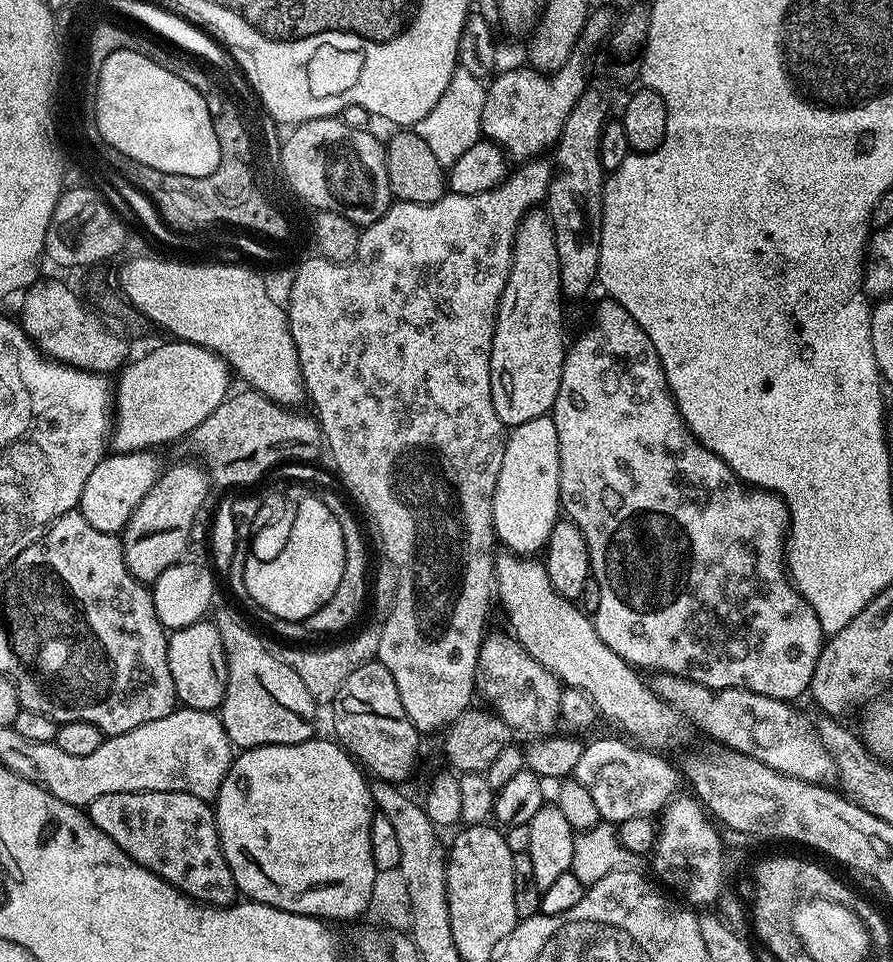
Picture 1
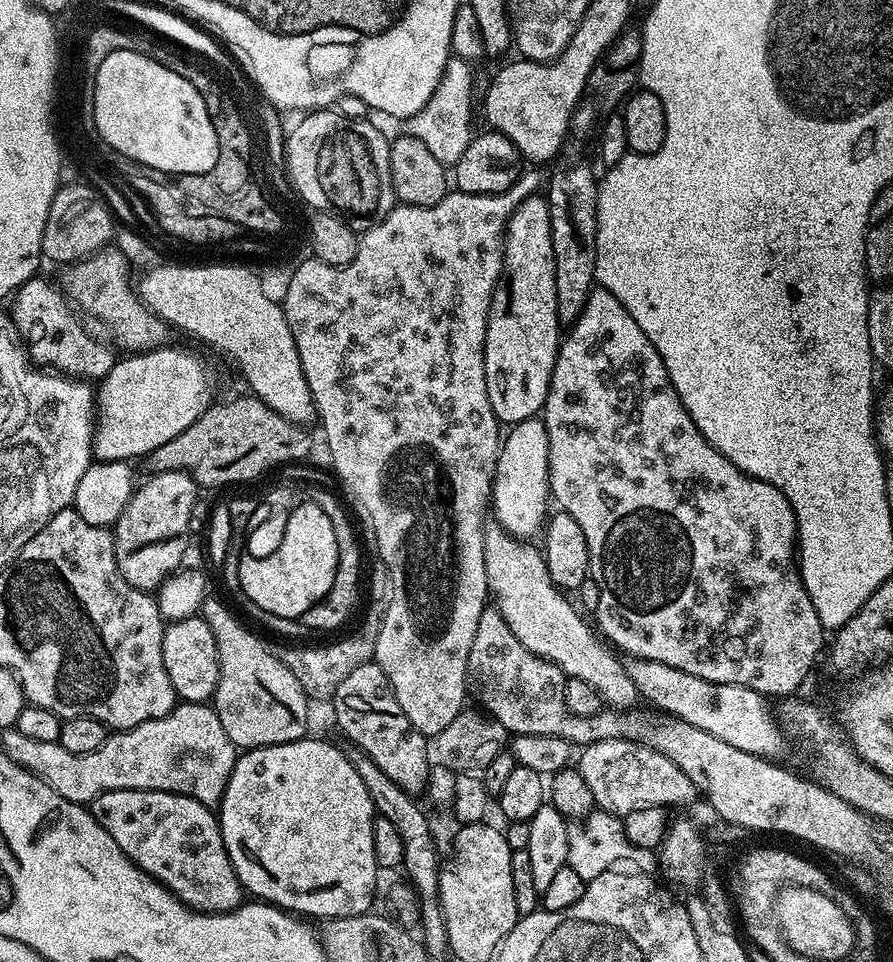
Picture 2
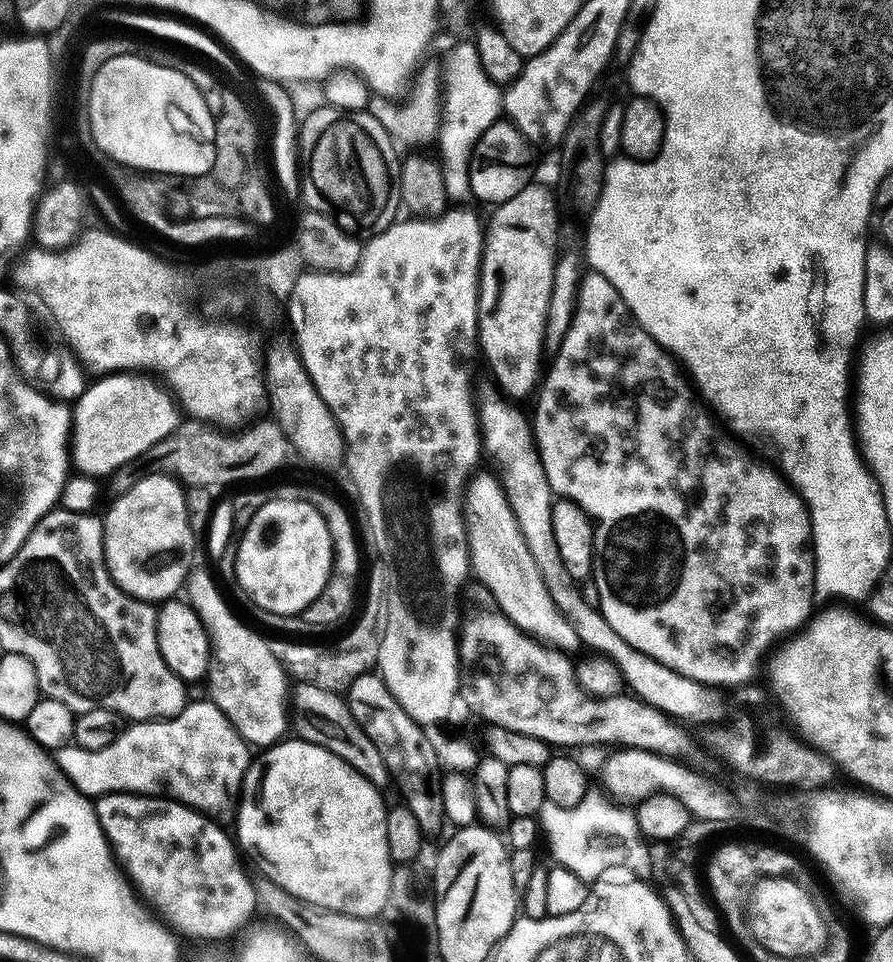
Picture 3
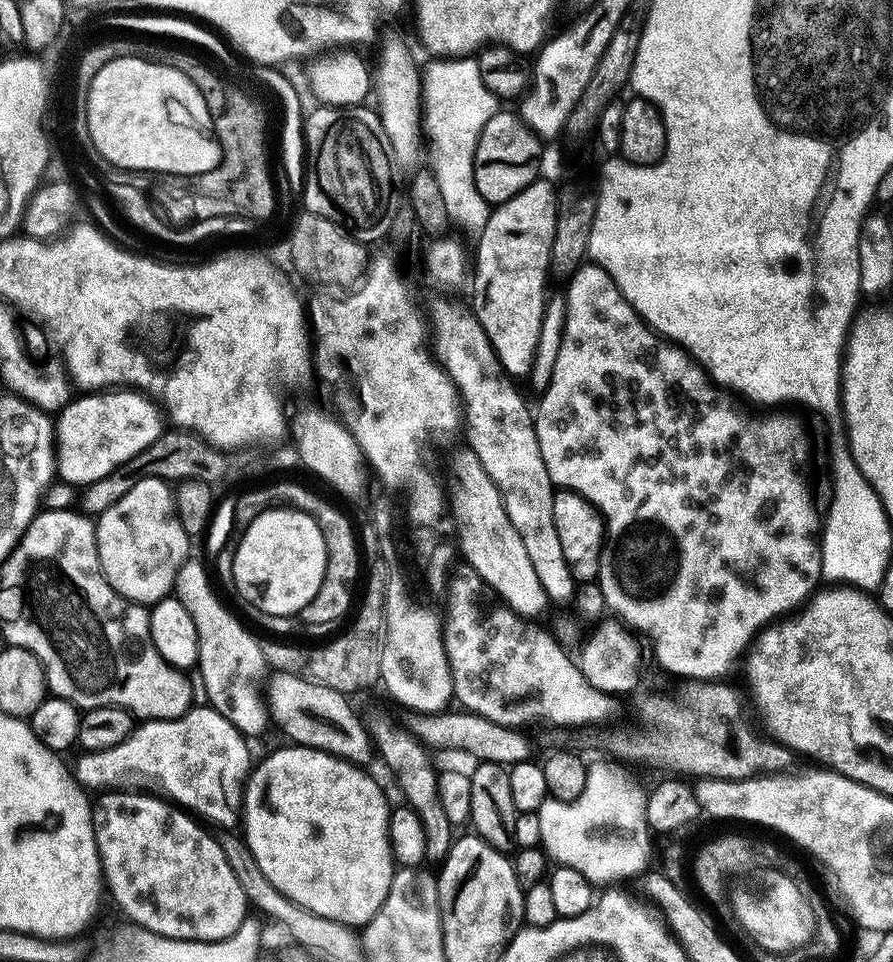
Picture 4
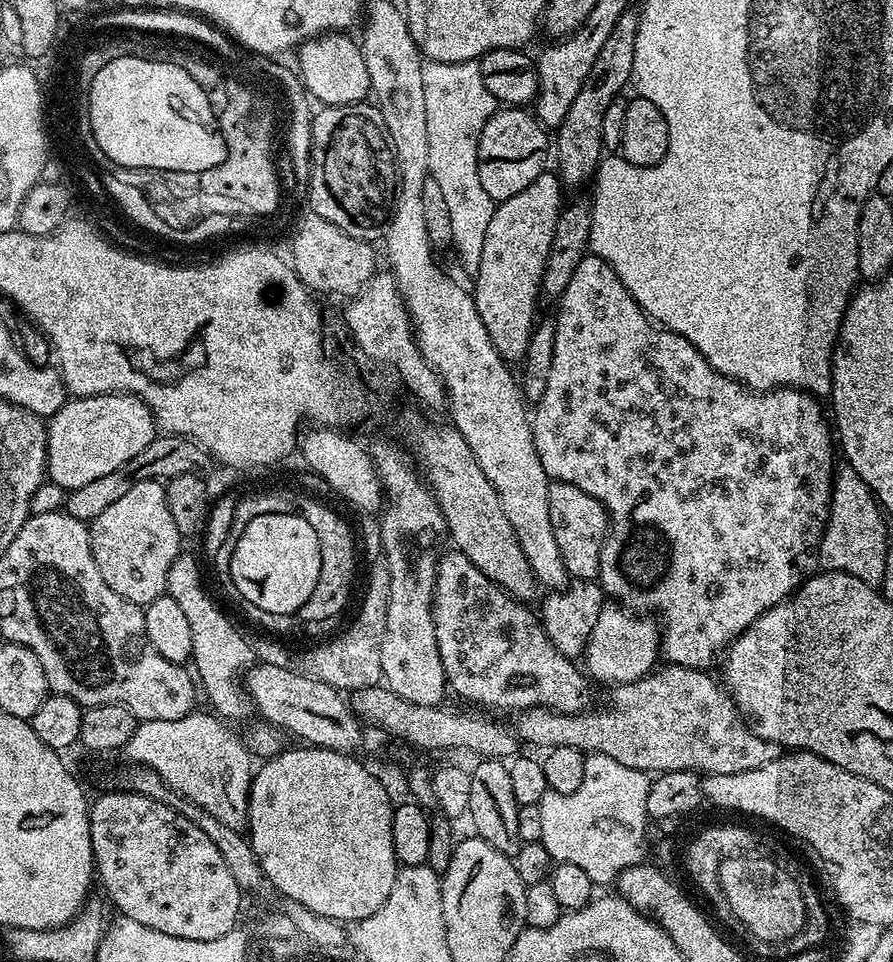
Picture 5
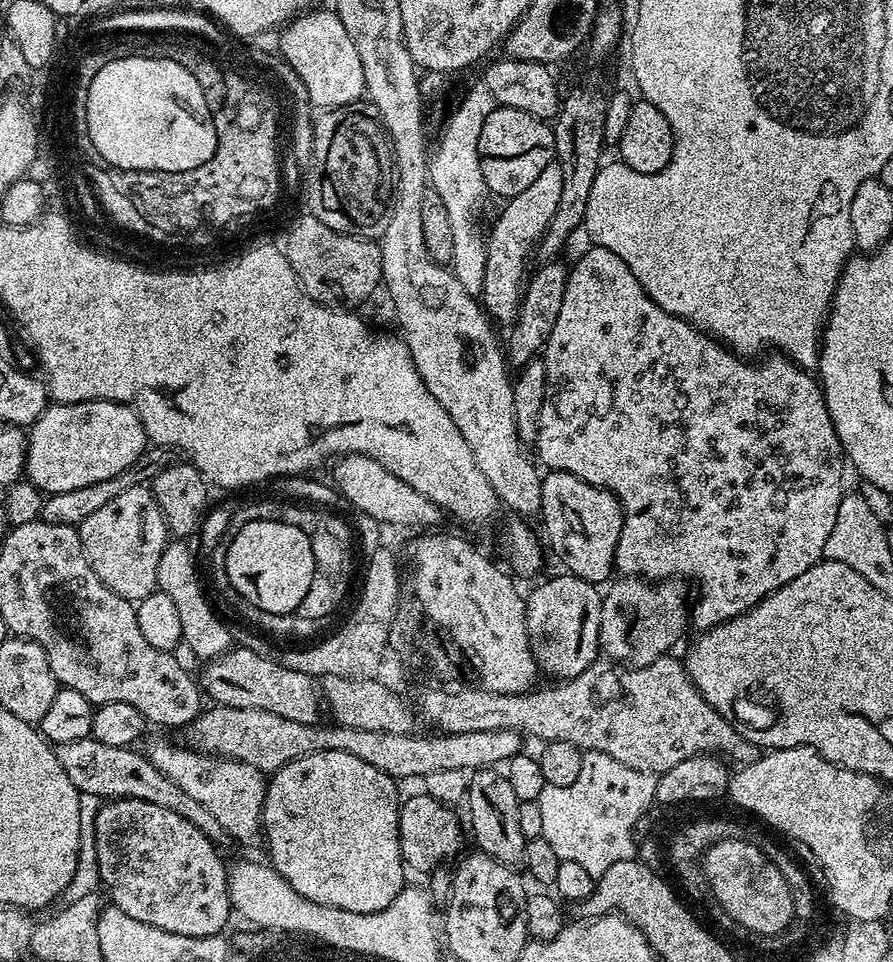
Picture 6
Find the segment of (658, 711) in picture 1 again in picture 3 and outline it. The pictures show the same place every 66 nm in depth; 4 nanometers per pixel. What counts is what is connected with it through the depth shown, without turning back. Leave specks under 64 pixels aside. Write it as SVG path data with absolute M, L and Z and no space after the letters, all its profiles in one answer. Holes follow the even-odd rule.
M479 471L471 480L466 490L465 505L468 526L470 566L476 570L481 580L483 591L494 598L496 607L514 622L528 636L534 637L549 648L555 648L565 654L572 654L581 647L574 626L554 604L546 582L534 562L534 554L522 538L522 530L512 513L504 485L488 472Z

